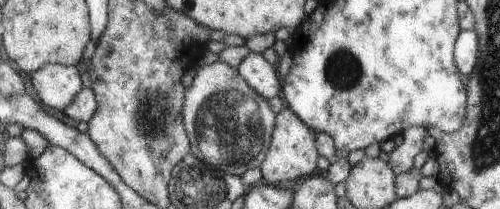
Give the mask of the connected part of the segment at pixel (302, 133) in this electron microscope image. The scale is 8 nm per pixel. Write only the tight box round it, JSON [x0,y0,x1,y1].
[258,106,317,185]

